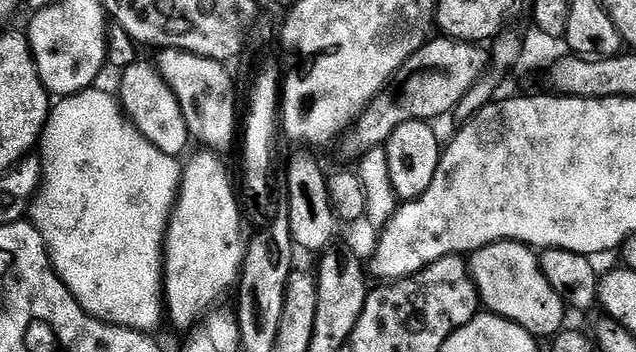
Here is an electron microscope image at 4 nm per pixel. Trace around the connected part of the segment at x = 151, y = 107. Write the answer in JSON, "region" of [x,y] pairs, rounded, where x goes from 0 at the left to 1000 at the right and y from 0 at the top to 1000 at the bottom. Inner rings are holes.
{"region":[[[217,170],[195,190],[189,210],[190,267],[187,264],[187,287],[190,310],[197,318],[197,332],[208,347],[212,366],[226,392],[237,398],[237,409],[244,409],[244,420],[274,443],[285,443],[291,412],[300,403],[300,384],[291,349],[281,284],[272,253],[263,239],[263,227],[256,227],[245,185],[239,173]]]}

